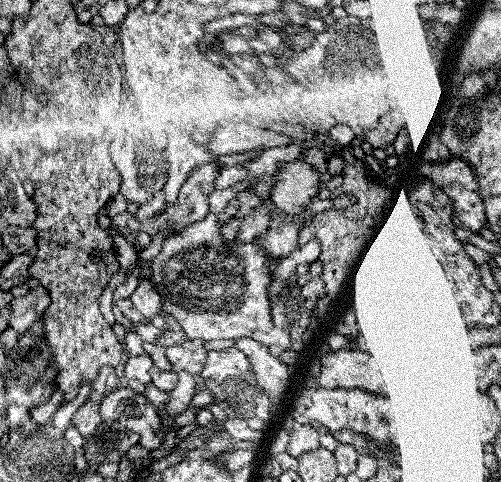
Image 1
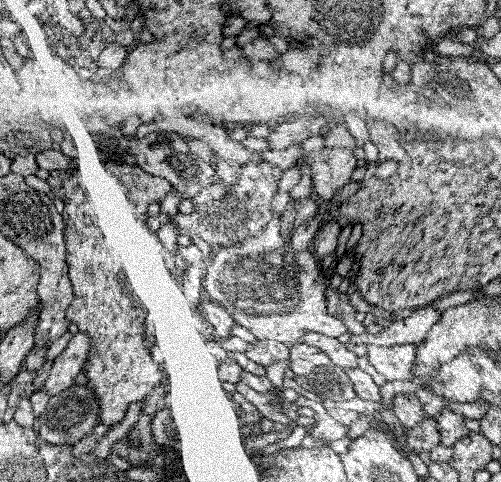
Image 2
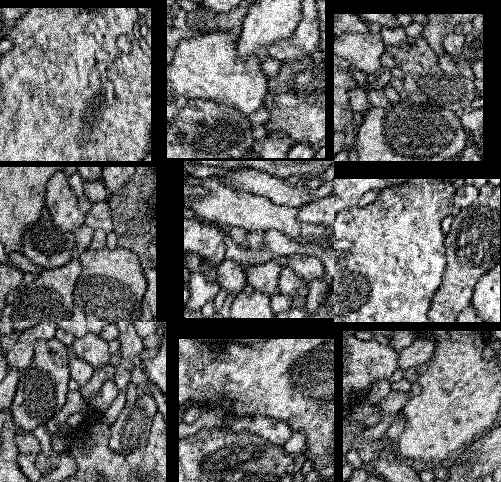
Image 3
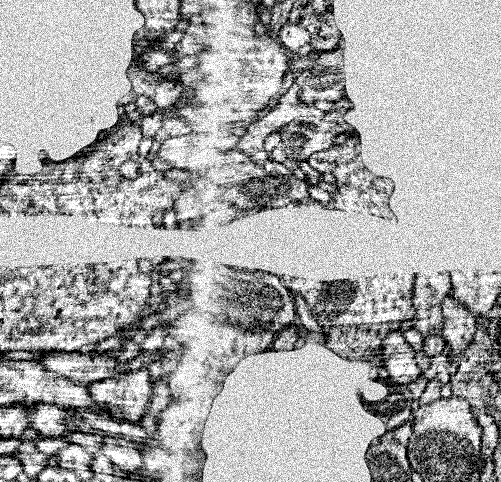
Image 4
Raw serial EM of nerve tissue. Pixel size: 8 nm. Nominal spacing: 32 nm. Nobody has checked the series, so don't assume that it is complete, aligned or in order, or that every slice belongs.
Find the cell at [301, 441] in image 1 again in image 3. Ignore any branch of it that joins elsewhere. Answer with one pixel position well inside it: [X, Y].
[264, 278]

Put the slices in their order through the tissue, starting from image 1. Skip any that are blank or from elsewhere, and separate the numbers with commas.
1, 2, 4, 3

